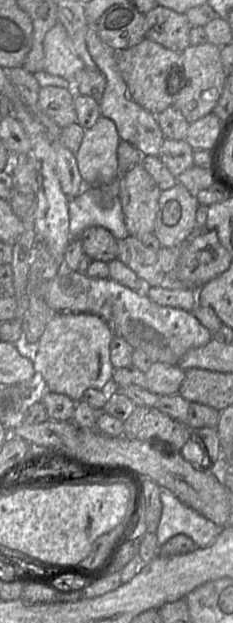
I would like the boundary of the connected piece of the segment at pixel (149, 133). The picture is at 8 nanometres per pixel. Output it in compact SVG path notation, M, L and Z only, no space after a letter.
M87 22L86 45L98 70L106 78L106 88L99 102L102 116L111 119L116 125L120 139L132 144L143 156L159 156L165 137L158 124L157 116L137 104L129 95L127 85L116 62L115 50L99 37L98 24Z

